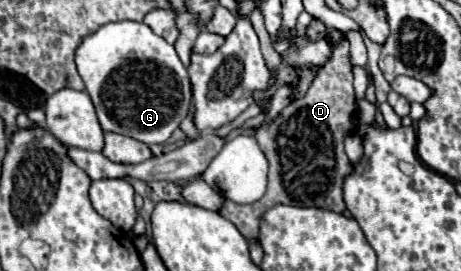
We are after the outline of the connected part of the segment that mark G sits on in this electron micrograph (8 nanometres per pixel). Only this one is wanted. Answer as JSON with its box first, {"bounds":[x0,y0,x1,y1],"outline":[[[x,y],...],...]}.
{"bounds":[76,21,190,145],"outline":[[[118,21],[118,23],[106,23],[96,33],[88,35],[76,51],[76,65],[78,73],[86,83],[86,93],[90,95],[98,121],[104,131],[120,133],[132,139],[138,139],[146,145],[152,143],[166,143],[172,131],[180,125],[180,121],[188,115],[190,107],[190,79],[188,71],[182,65],[174,45],[158,37],[148,25],[136,23],[136,21]]]}

